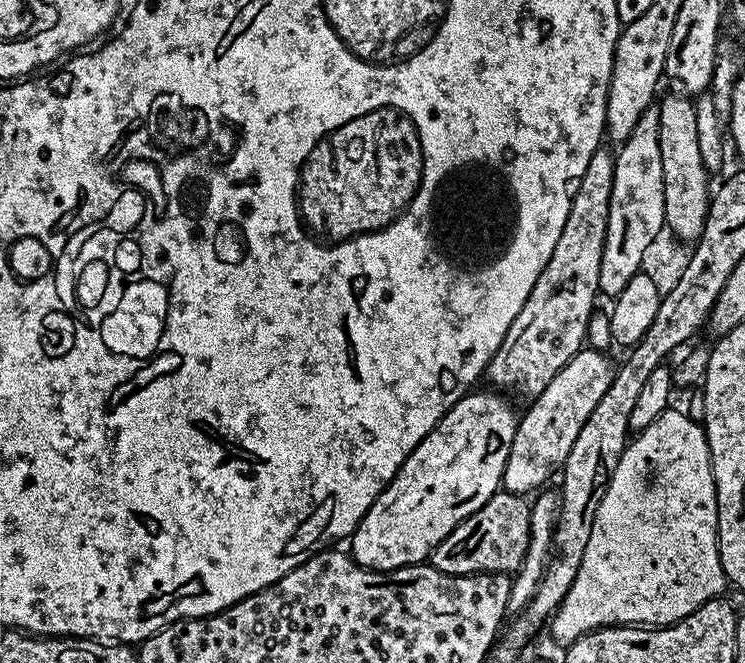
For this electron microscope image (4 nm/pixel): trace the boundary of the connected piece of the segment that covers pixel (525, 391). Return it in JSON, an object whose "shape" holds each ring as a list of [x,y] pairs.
{"shape":[[[598,150],[575,185],[570,214],[566,226],[562,226],[562,238],[558,238],[550,262],[542,270],[538,282],[534,282],[530,298],[526,298],[522,310],[518,310],[518,318],[510,322],[506,338],[487,366],[487,375],[492,375],[493,389],[517,388],[527,398],[534,398],[542,394],[550,378],[554,378],[554,374],[558,374],[558,370],[562,370],[562,366],[585,347],[587,322],[598,299],[599,260],[607,230],[612,168],[613,157]]]}

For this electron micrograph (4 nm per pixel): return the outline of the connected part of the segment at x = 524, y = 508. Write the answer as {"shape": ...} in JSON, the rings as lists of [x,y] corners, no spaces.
{"shape":[[[503,490],[495,492],[481,508],[470,514],[470,518],[446,534],[446,538],[432,552],[432,567],[448,576],[514,574],[526,558],[531,513],[529,501],[523,495]]]}

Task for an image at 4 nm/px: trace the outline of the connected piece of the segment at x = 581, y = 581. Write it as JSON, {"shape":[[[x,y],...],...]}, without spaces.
{"shape":[[[667,410],[661,413],[656,421],[645,428],[639,429],[636,441],[634,439],[627,445],[617,468],[608,480],[602,498],[598,502],[598,510],[594,514],[594,526],[590,526],[590,542],[586,542],[586,554],[582,554],[582,566],[578,566],[578,578],[574,578],[574,586],[566,594],[559,608],[550,619],[552,636],[561,646],[574,643],[578,637],[593,632],[595,628],[615,628],[617,626],[667,626],[676,624],[686,618],[698,606],[708,600],[717,599],[726,585],[724,567],[720,561],[720,537],[716,535],[718,526],[718,510],[716,509],[716,487],[712,477],[712,463],[708,440],[704,436],[703,427],[696,424],[684,412]]]}

